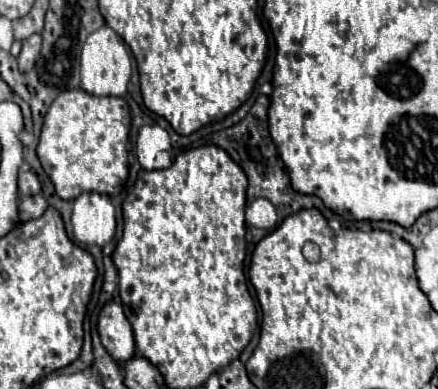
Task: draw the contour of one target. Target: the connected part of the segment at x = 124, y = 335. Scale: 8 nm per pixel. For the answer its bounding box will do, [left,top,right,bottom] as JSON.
[97,300,135,362]

